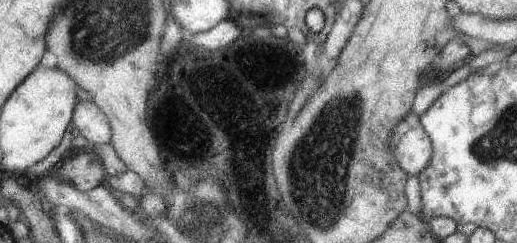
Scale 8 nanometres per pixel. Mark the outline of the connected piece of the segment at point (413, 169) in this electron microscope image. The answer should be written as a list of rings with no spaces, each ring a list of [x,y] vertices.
[[[411,110],[390,130],[388,145],[391,156],[408,176],[417,176],[432,155],[430,138]]]

